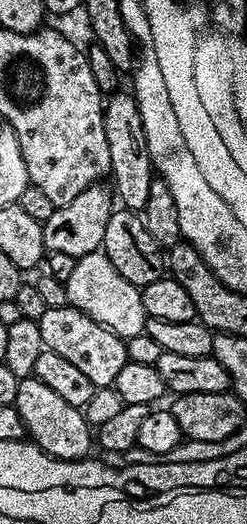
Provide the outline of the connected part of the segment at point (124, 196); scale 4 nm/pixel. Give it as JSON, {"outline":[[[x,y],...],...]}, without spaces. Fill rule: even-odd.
{"outline":[[[121,88],[104,99],[103,132],[107,132],[107,149],[111,151],[109,174],[115,198],[124,209],[144,211],[147,195],[155,177],[153,161],[147,148],[147,132],[143,132],[143,116],[139,116],[137,97]]]}

